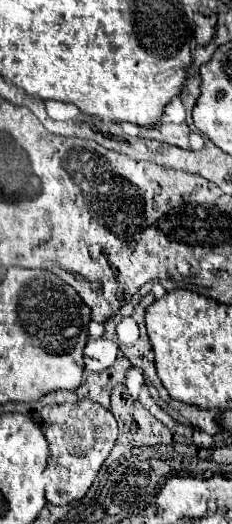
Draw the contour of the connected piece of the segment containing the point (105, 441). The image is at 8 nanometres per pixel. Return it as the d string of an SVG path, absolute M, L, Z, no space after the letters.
M77 401L77 403L61 403L53 407L45 407L41 411L41 431L49 443L49 453L47 453L47 467L45 467L45 477L49 479L45 485L45 497L51 505L67 505L75 499L81 499L87 489L91 487L95 475L99 473L103 461L109 457L111 447L115 445L117 439L117 421L115 417L103 409L101 405L95 405L93 401Z

